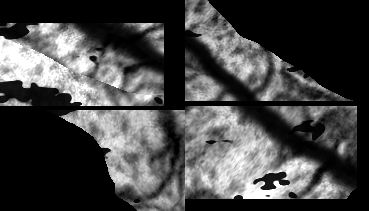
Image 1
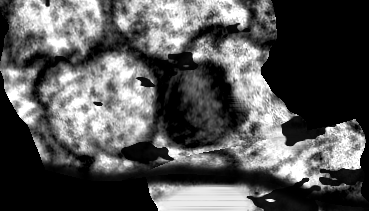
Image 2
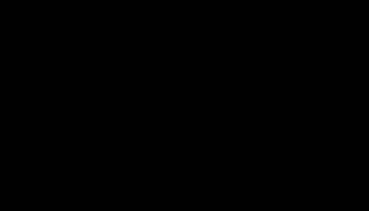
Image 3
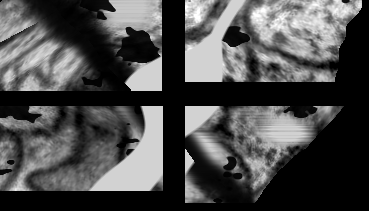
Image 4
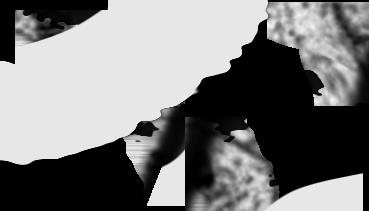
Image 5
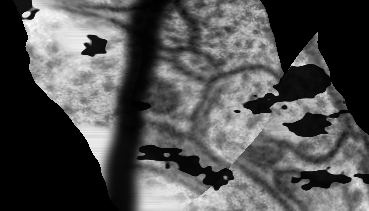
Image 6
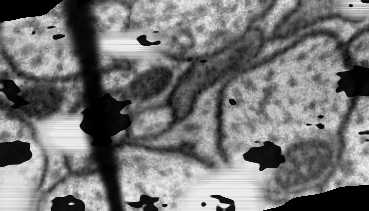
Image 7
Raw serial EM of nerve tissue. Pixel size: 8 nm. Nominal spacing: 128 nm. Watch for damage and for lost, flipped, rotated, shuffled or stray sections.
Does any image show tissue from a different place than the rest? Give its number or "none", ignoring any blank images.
2

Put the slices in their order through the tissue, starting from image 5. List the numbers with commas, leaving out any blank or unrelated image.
5, 1, 7, 6, 4

